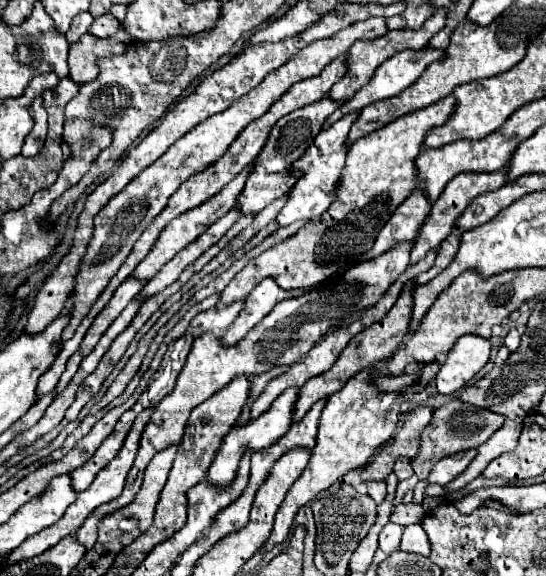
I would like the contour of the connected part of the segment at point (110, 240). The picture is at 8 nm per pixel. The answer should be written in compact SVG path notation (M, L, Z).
M367 18L367 20L351 24L349 28L341 30L339 34L335 34L335 36L331 36L327 40L311 42L309 46L305 46L303 50L299 50L295 56L291 56L291 60L287 64L283 64L281 68L277 68L269 76L265 76L265 80L257 88L253 88L251 92L247 92L245 96L241 96L225 112L213 114L211 118L203 120L193 130L189 130L157 162L153 162L139 176L135 176L125 186L125 190L121 190L117 196L113 196L109 200L109 204L95 218L93 240L89 244L85 260L81 262L81 270L77 274L77 284L75 284L75 290L73 290L73 296L71 296L71 306L73 306L71 310L73 312L71 312L71 322L65 328L65 332L63 332L63 342L73 336L73 332L81 324L81 320L87 316L87 312L91 310L91 306L95 304L95 300L99 298L99 294L105 290L105 286L117 274L117 270L121 268L121 264L127 260L133 244L139 240L139 236L145 232L145 228L153 222L153 218L167 206L169 196L187 178L191 178L193 174L197 174L201 170L207 170L213 162L217 162L221 156L225 156L225 152L229 150L229 146L233 144L233 140L241 134L241 130L249 122L261 118L271 108L271 104L277 102L291 88L291 84L321 74L321 70L331 60L335 60L341 54L347 54L347 50L349 50L349 46L353 46L353 42L379 38L379 36L383 36L387 32L389 32L389 28L387 28L387 20L385 18Z

